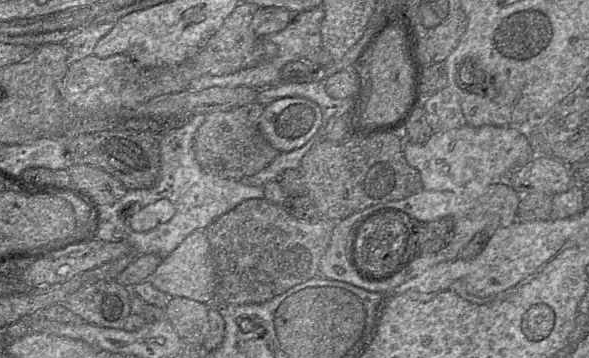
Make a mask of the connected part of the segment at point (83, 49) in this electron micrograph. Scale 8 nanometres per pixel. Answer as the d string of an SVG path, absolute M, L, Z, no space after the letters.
M108 22L90 25L76 35L65 39L63 44L68 49L68 64L94 54L97 42L109 33L115 24L116 22Z

